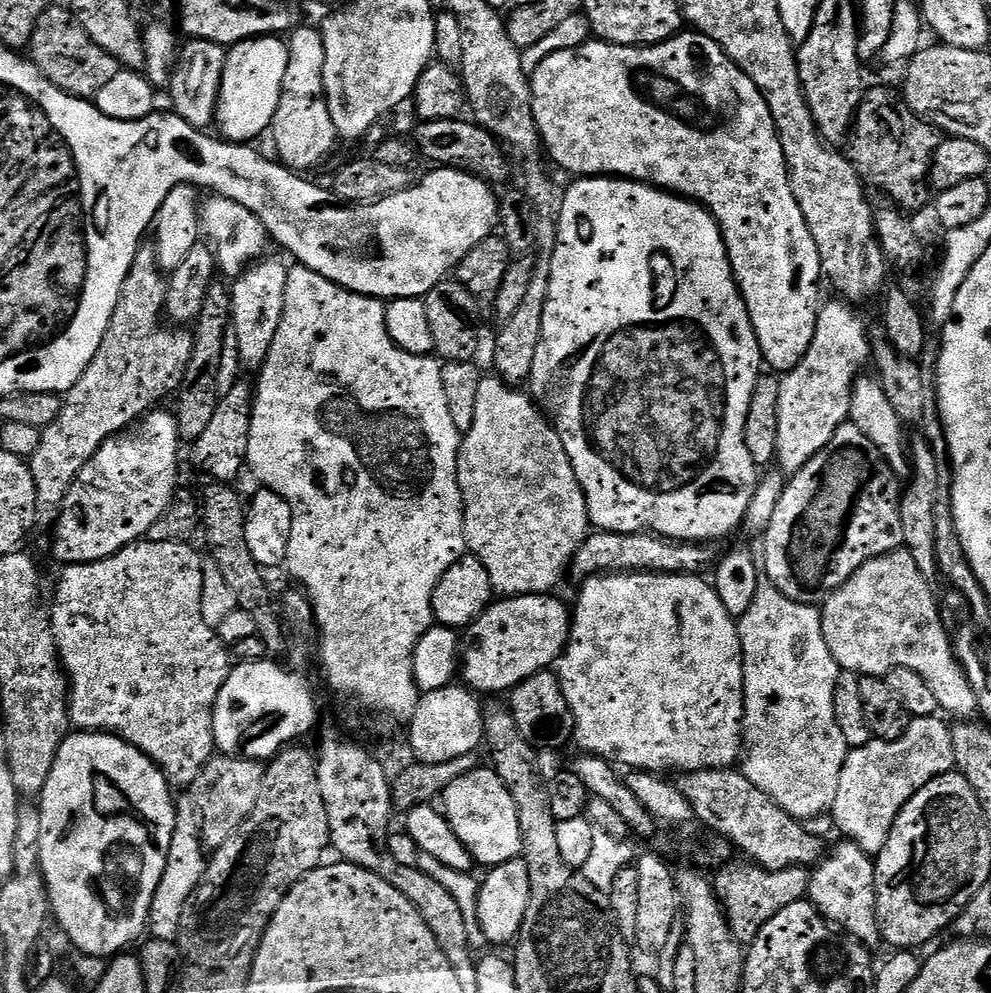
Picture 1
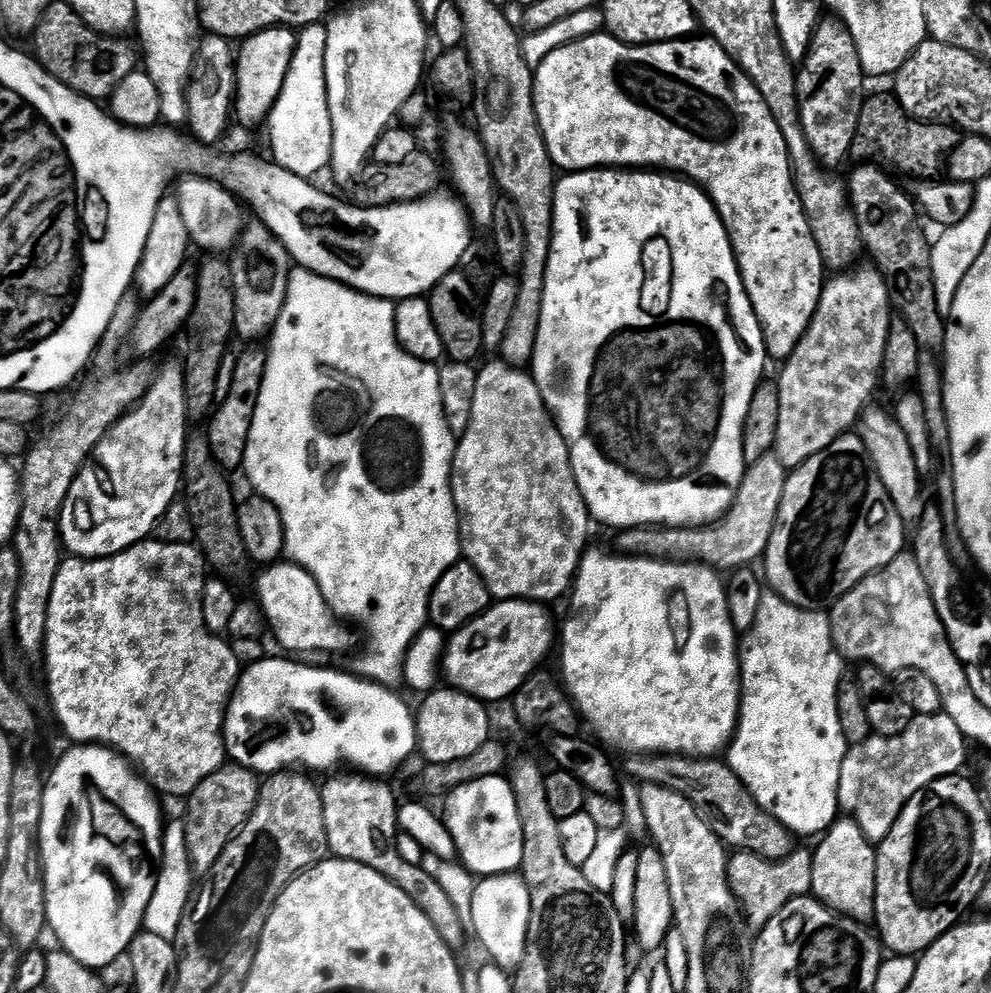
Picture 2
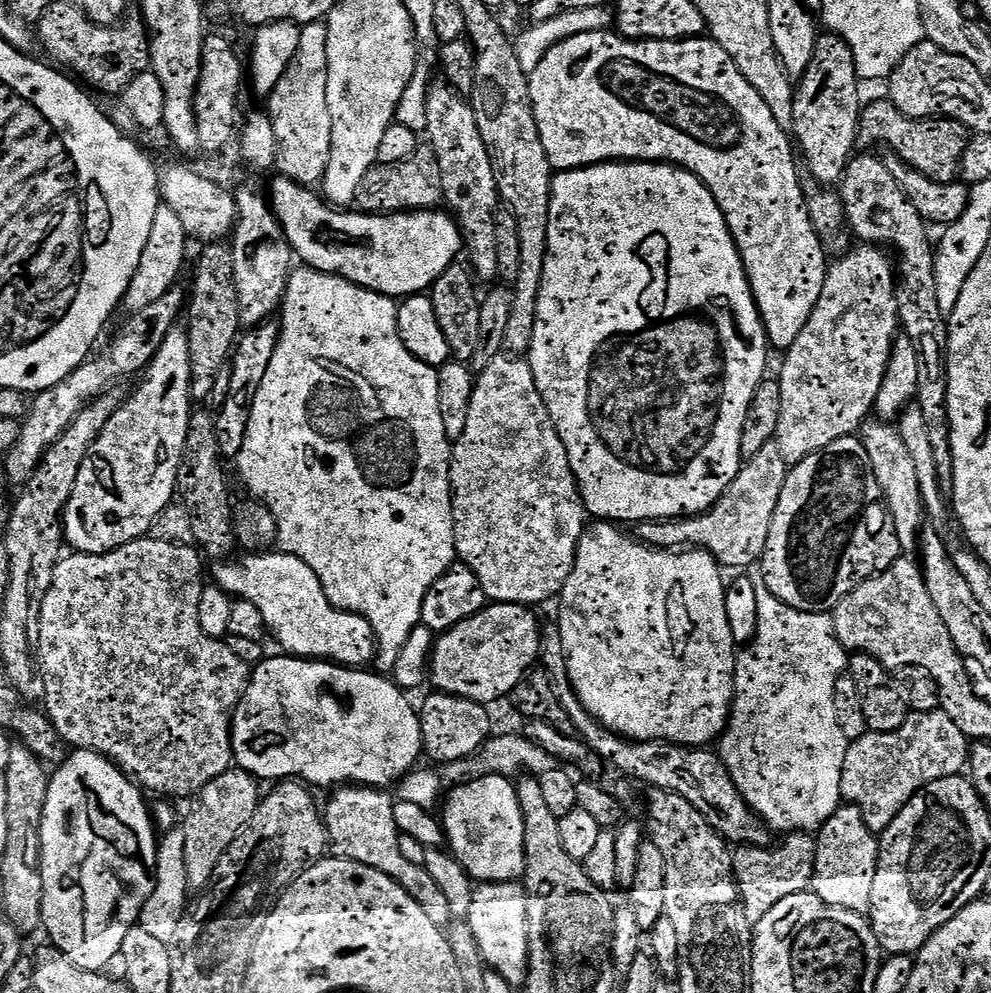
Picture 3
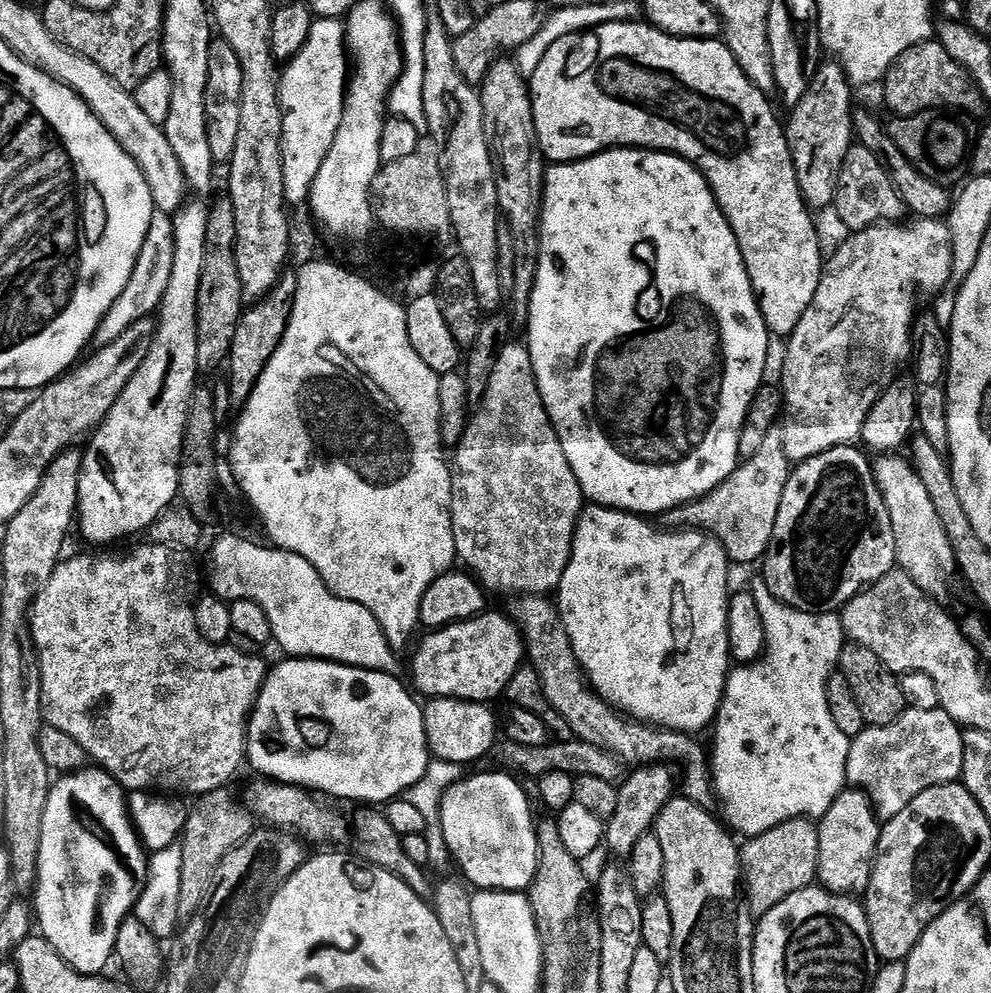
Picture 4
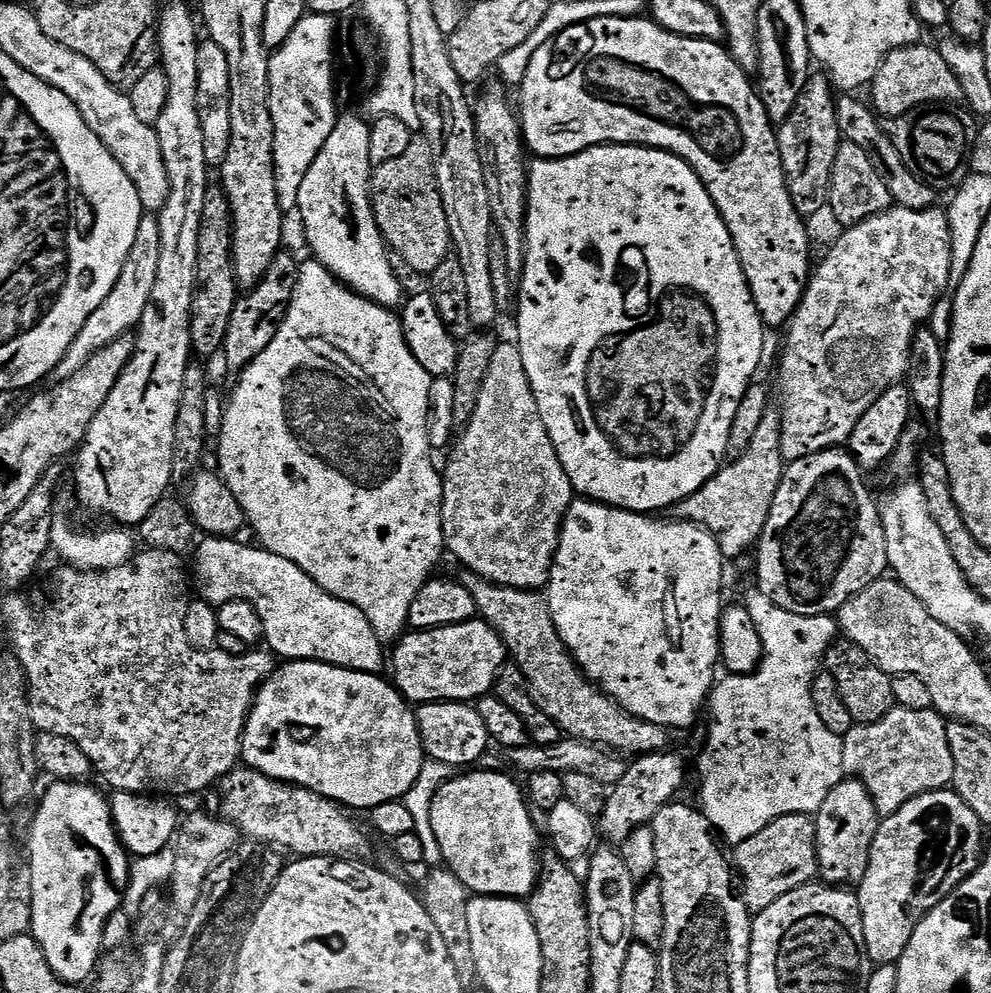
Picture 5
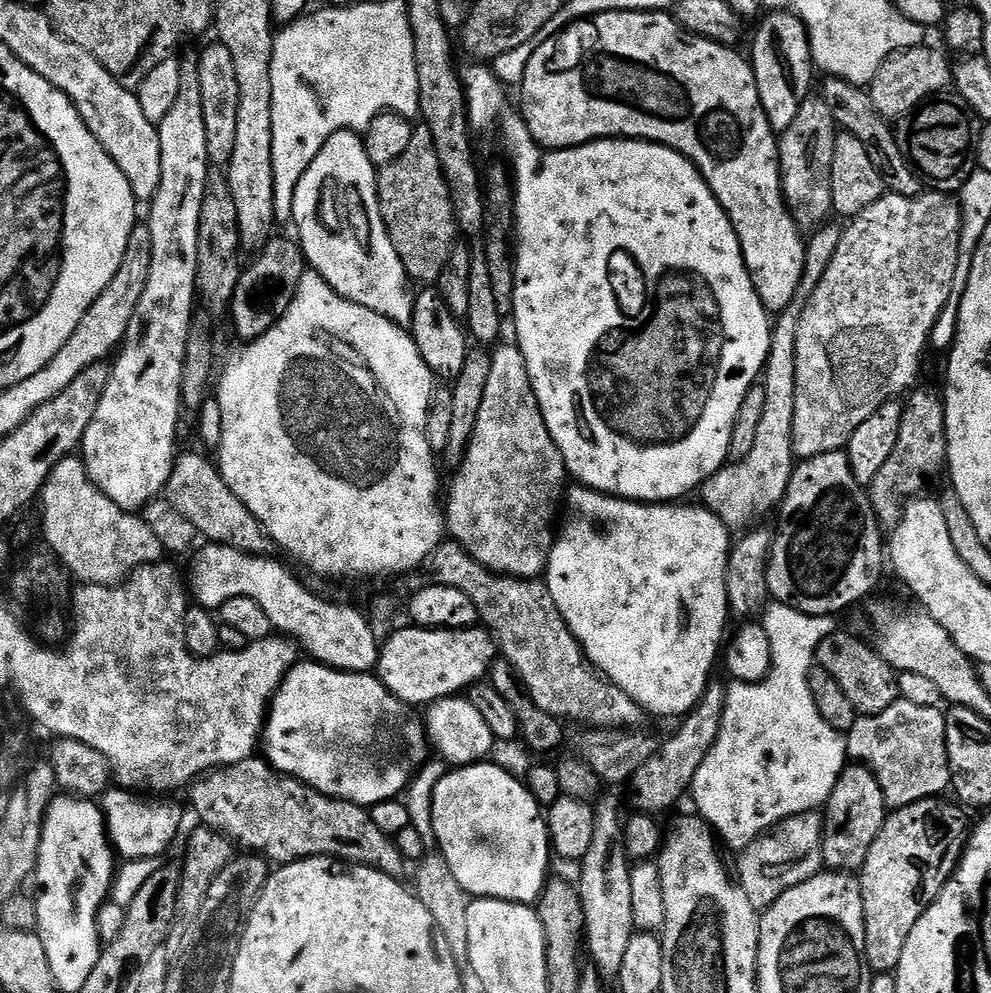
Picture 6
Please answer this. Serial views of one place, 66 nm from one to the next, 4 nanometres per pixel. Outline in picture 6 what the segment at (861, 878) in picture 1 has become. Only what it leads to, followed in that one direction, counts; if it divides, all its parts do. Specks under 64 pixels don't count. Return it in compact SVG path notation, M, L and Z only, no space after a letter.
M859 762L849 763L834 786L822 815L824 868L834 872L859 873L870 846L874 846L874 838L878 838L882 830L886 815L882 786L878 786L872 771Z

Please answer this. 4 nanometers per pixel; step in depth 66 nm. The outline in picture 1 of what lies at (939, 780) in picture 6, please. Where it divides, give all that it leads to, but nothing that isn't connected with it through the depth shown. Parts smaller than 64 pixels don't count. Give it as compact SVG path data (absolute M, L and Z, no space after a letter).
M913 717L906 734L897 740L869 740L866 746L851 749L838 778L838 794L830 809L841 837L869 854L879 854L890 838L898 814L936 776L953 771L952 728L941 717Z

